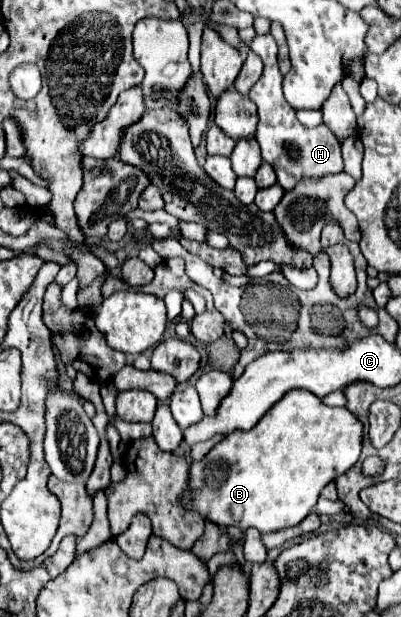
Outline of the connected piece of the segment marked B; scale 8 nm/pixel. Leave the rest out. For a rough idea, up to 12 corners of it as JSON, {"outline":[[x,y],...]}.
{"outline":[[291,389],[191,463],[187,509],[295,527],[363,423]]}

